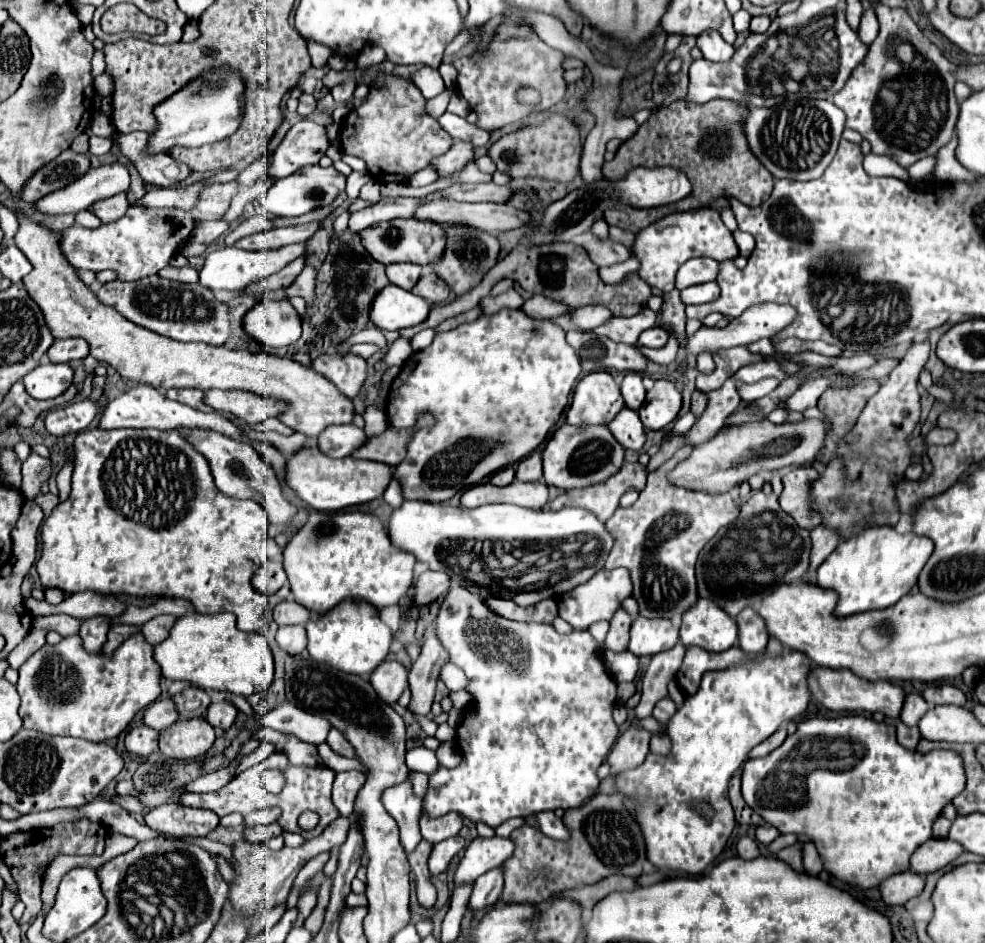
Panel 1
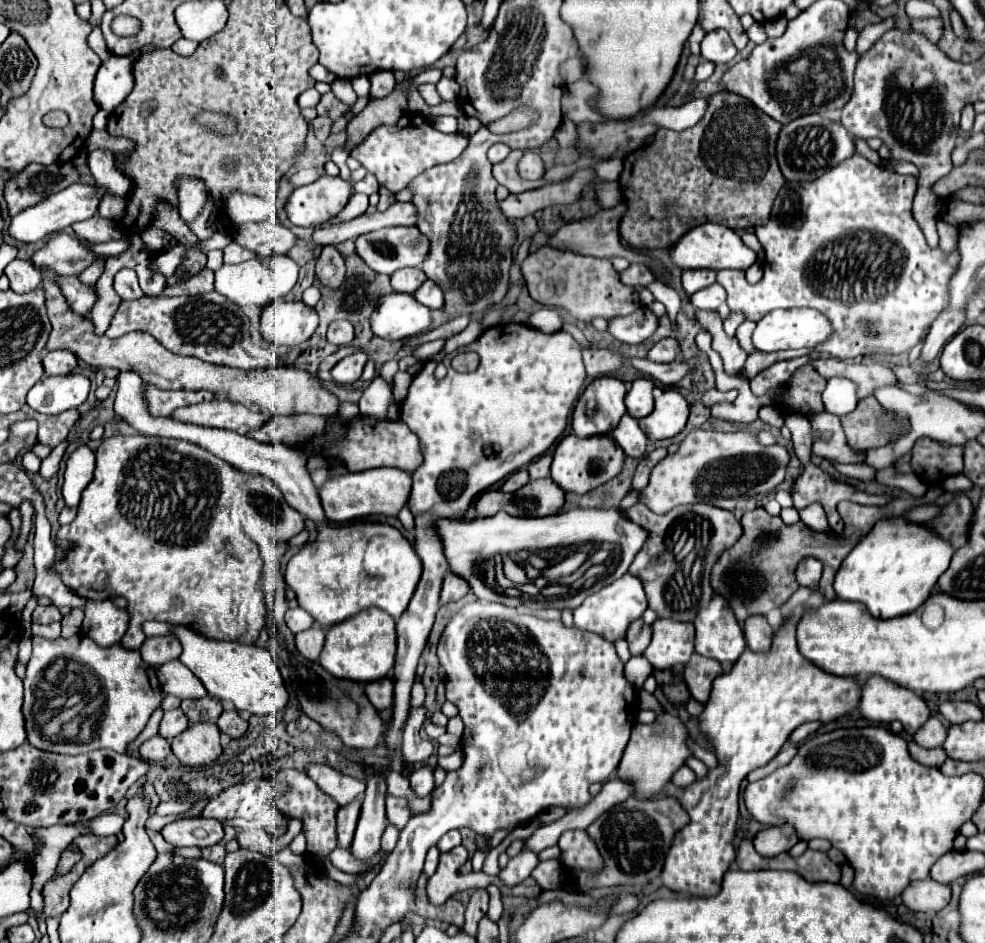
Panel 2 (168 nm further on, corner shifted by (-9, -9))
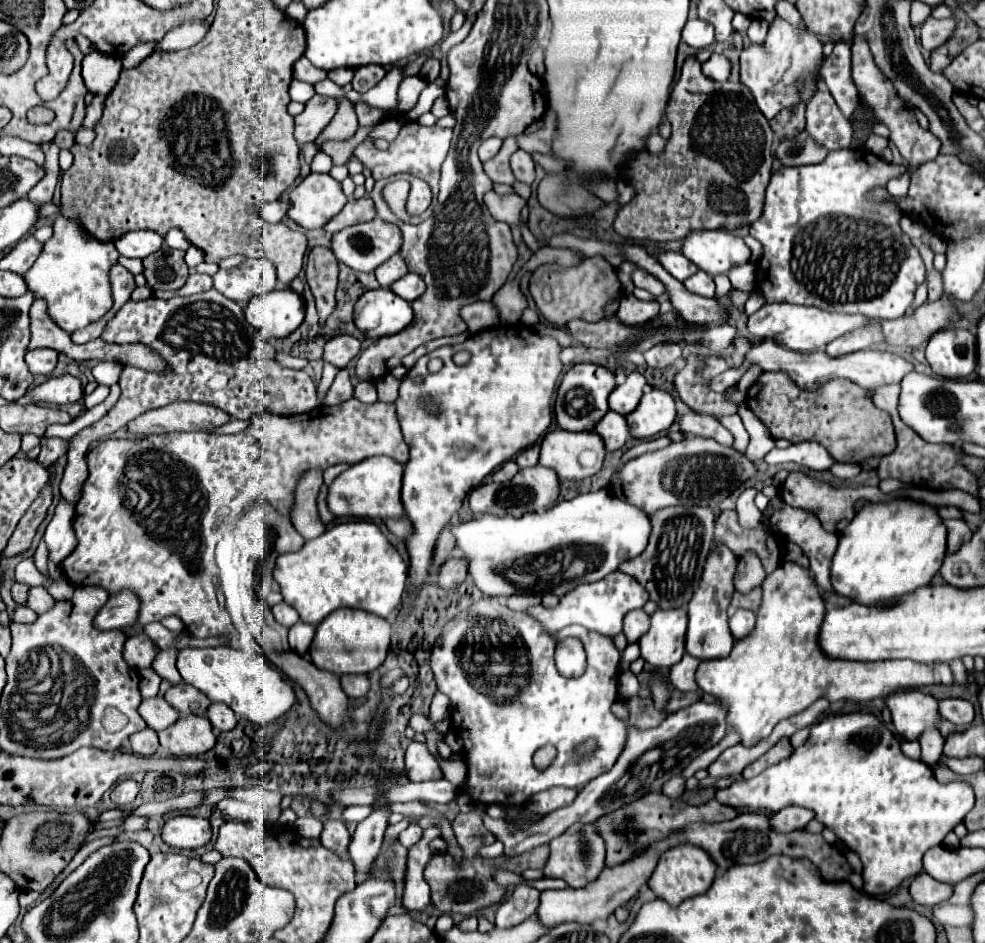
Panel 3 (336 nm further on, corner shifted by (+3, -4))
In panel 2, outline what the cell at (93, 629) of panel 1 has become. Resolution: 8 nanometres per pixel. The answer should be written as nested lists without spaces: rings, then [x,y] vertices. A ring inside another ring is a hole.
[[[88,600],[84,614],[82,632],[88,634],[98,646],[118,644],[128,628],[128,612],[116,608],[110,600]]]

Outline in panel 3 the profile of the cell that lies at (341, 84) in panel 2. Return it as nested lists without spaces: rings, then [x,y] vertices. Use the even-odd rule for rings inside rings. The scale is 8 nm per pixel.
[[[340,99],[340,107],[334,115],[334,119],[330,121],[330,125],[318,135],[316,145],[320,147],[322,141],[346,141],[346,137],[354,135],[354,129],[358,129],[358,119],[354,113],[354,105],[348,99]]]

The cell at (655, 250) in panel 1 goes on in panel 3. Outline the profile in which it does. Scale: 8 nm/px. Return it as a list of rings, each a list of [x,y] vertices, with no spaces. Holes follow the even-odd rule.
[[[694,231],[694,233],[690,233],[684,239],[682,253],[694,265],[698,265],[698,269],[706,271],[708,275],[728,273],[732,267],[744,265],[744,263],[750,261],[750,249],[748,249],[748,245],[744,243],[742,237],[738,237],[738,235],[730,233],[730,231]]]

